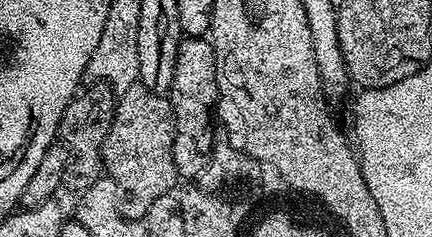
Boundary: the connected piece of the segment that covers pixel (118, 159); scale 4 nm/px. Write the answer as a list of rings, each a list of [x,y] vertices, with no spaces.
[[[136,82],[129,86],[116,99],[115,116],[111,120],[111,129],[101,149],[101,168],[111,181],[119,187],[117,201],[120,215],[127,220],[141,219],[157,198],[172,191],[177,173],[173,162],[173,138],[175,137],[175,115],[170,99],[166,95],[149,90],[144,84]]]

